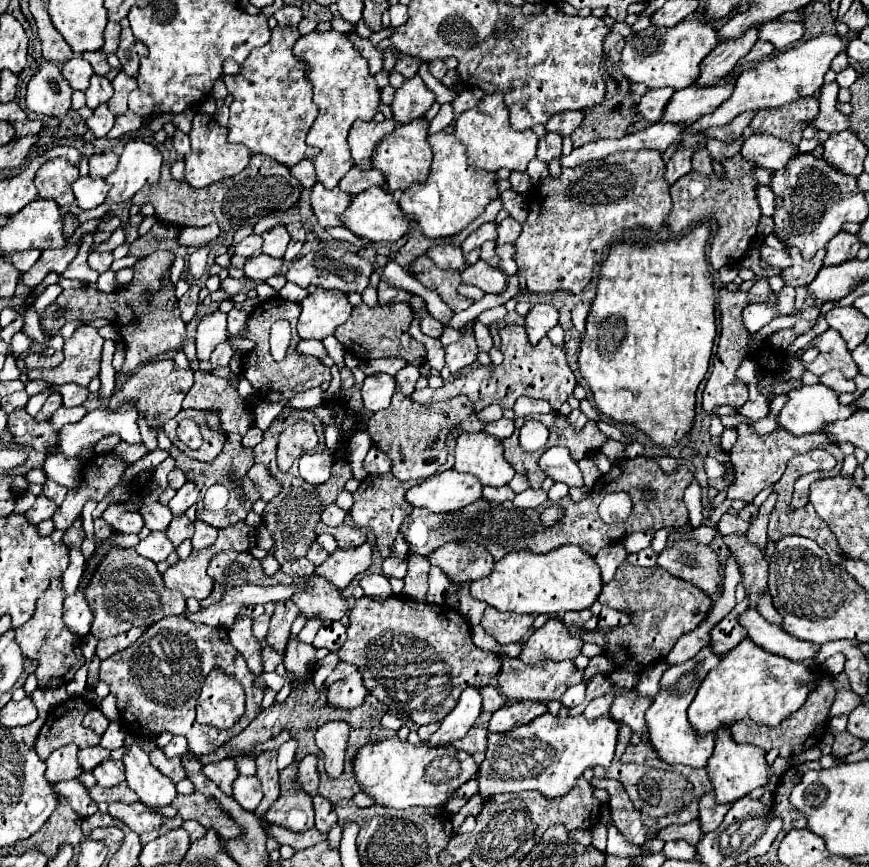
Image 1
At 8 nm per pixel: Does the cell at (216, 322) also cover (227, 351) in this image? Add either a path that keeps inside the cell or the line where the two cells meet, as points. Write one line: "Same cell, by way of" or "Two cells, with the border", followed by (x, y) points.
Two cells, with the border (199, 363), (209, 362), (211, 355), (213, 354), (213, 351), (217, 348), (217, 345), (220, 345), (221, 341), (224, 341), (226, 338), (228, 338)

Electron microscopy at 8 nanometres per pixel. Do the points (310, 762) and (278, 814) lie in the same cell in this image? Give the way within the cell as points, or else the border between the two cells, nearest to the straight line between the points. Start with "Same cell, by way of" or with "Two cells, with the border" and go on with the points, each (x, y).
Two cells, with the border (298, 762), (296, 782), (298, 786), (301, 786), (301, 789), (303, 789), (305, 793), (308, 793), (312, 798)

